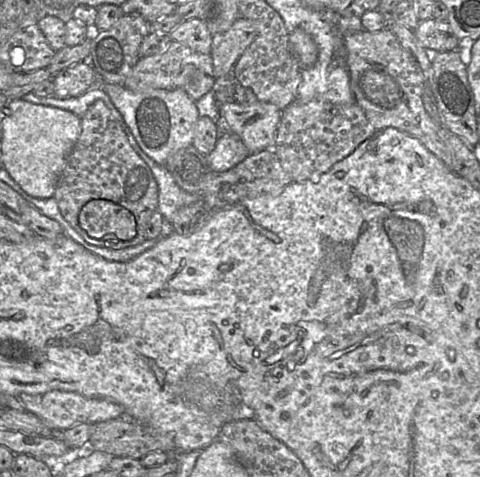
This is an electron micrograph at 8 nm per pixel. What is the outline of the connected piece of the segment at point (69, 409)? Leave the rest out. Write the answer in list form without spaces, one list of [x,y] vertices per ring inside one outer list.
[[[52,390],[41,395],[20,394],[23,406],[39,417],[55,433],[62,433],[78,424],[95,424],[124,416],[124,408],[100,398],[87,398],[75,392]]]

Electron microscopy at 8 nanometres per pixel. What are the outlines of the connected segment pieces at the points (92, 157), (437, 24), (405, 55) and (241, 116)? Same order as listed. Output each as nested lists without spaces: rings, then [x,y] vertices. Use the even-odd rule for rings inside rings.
[[[102,100],[95,101],[81,117],[81,134],[61,173],[54,197],[62,216],[91,245],[124,249],[147,240],[146,226],[158,208],[158,185],[151,169],[131,147]],[[93,199],[109,200],[128,209],[136,220],[135,236],[127,240],[100,240],[89,236],[80,226],[79,213]]]
[[[429,19],[421,21],[414,30],[416,38],[429,52],[457,50],[459,39],[455,36],[448,21]]]
[[[389,28],[376,33],[360,30],[345,37],[350,88],[370,124],[380,131],[396,128],[417,138],[451,169],[452,157],[423,104],[425,76],[414,58],[401,46]]]
[[[261,101],[250,105],[228,102],[219,106],[227,131],[240,137],[250,155],[273,149],[282,111],[274,104]]]

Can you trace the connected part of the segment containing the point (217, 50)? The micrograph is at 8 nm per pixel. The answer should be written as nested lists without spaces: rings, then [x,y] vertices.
[[[242,17],[227,31],[213,34],[211,57],[215,79],[231,75],[236,62],[258,34],[257,23]]]

